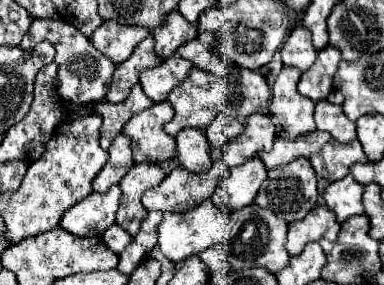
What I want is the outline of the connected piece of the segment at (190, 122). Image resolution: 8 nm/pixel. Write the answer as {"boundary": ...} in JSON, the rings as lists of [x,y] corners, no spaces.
{"boundary":[[[192,67],[192,71],[188,73],[188,77],[176,85],[170,95],[168,101],[172,103],[176,115],[170,123],[164,125],[164,131],[168,135],[176,135],[180,129],[184,127],[196,127],[196,129],[204,129],[208,127],[218,113],[228,113],[230,117],[246,117],[248,113],[254,113],[256,109],[260,109],[262,105],[266,105],[270,99],[270,87],[266,83],[266,79],[254,71],[248,69],[240,69],[236,67],[228,79],[216,77],[212,73],[204,73],[196,67]]]}

